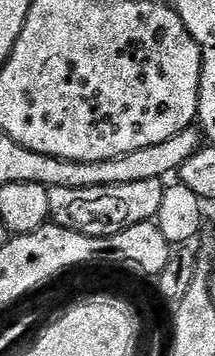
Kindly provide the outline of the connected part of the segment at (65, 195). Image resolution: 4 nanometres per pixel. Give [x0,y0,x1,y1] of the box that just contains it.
[48,181,163,238]

